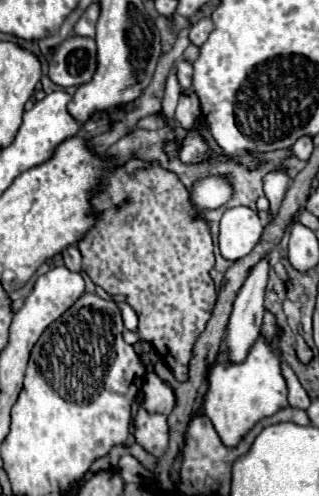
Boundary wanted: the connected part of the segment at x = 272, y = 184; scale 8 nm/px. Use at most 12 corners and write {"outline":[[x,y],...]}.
{"outline":[[285,172],[265,176],[263,188],[271,202],[271,216],[277,214],[289,178]]}

